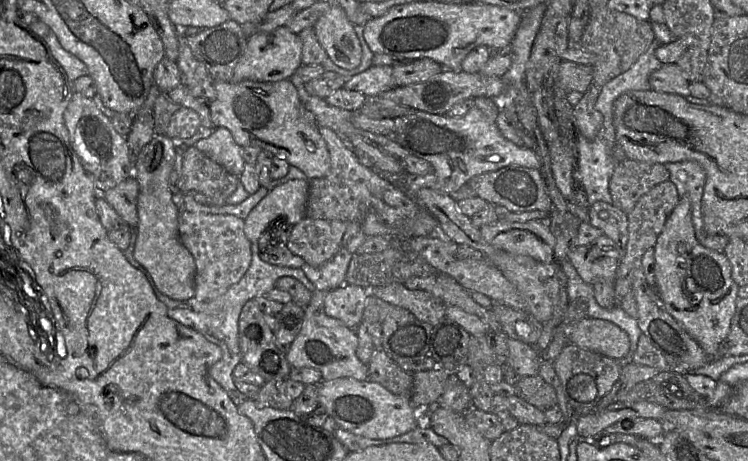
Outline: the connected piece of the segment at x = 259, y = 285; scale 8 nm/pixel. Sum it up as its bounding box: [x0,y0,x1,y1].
[123,228,316,407]

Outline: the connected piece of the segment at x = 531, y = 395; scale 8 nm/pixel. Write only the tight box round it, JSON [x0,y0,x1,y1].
[515,375,557,411]

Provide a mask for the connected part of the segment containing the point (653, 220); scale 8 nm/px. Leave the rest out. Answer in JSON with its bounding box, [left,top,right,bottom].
[614,180,679,306]

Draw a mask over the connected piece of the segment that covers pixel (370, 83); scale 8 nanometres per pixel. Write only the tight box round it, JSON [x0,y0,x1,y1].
[345,65,396,97]

